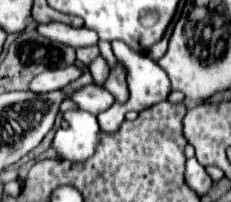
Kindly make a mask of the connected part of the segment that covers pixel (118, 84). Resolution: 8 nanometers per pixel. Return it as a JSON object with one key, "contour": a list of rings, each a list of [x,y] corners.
{"contour":[[[118,64],[116,68],[110,70],[110,76],[104,84],[104,88],[116,98],[116,102],[124,104],[128,100],[128,86],[126,86],[126,74],[124,74],[124,68],[122,64]]]}

